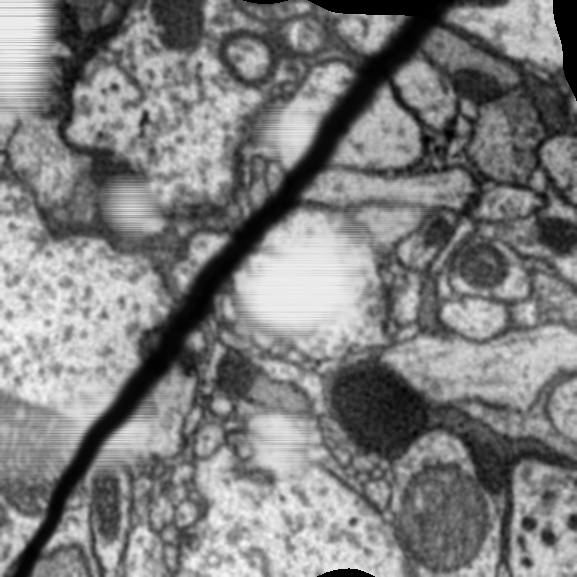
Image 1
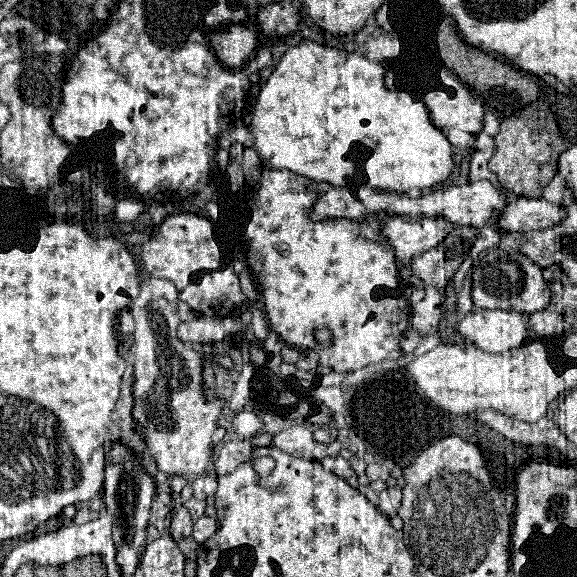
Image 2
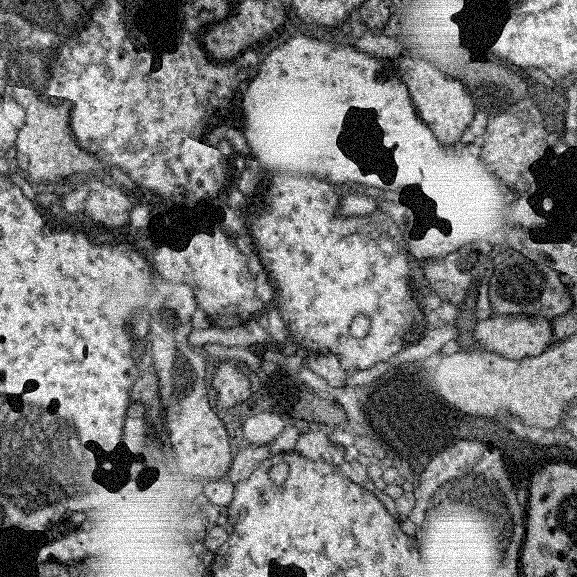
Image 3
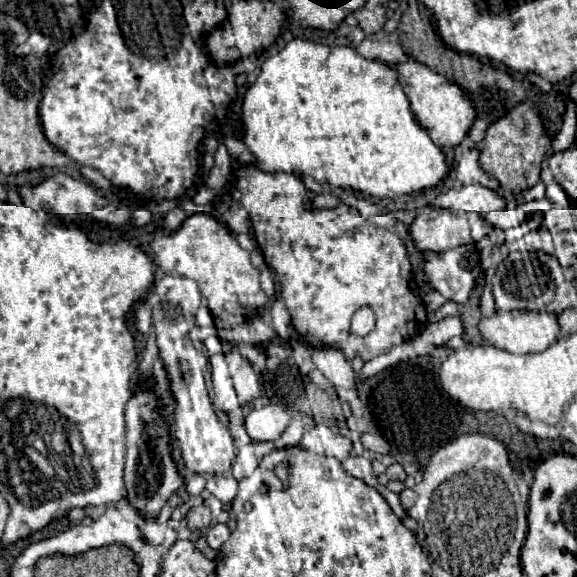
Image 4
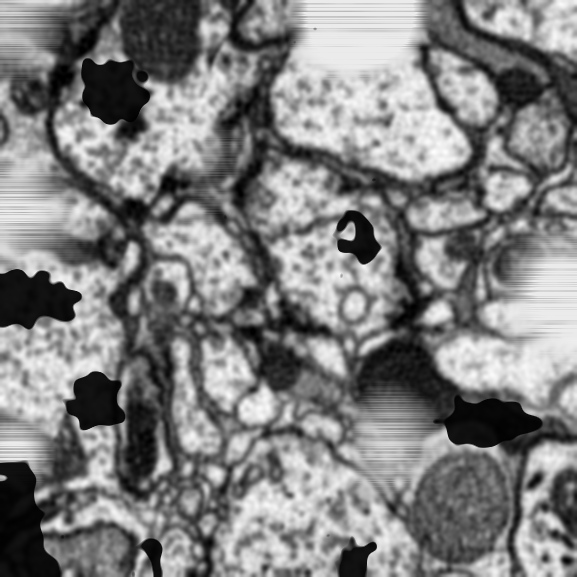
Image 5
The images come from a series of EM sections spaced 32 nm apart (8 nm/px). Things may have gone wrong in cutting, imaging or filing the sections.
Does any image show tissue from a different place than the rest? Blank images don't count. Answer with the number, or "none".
none

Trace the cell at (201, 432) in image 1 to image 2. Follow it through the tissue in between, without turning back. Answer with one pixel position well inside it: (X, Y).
(234, 453)

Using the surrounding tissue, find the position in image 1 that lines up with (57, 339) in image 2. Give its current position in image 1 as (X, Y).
(79, 354)

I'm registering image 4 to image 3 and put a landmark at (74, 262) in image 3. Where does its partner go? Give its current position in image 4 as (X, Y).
(77, 258)

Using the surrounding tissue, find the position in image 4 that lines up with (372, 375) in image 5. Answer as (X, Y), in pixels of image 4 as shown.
(381, 391)

